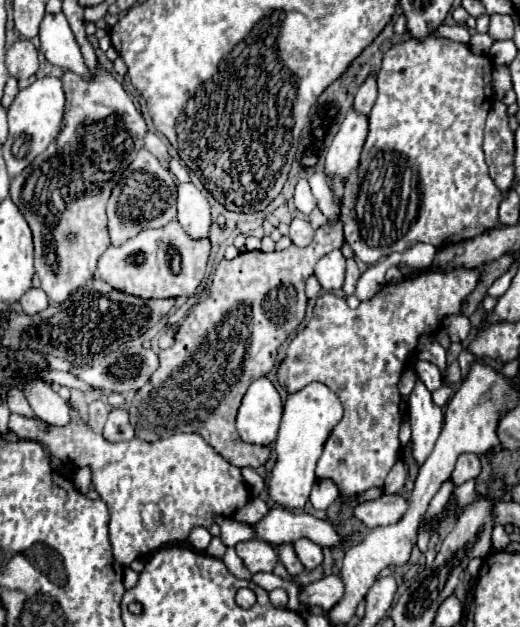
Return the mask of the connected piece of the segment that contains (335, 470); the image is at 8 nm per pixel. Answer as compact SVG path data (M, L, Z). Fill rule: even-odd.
M458 268L452 272L424 270L412 278L404 278L400 284L386 284L374 298L360 302L356 310L348 308L346 300L334 296L332 292L326 292L316 300L308 326L292 338L286 350L286 364L282 360L276 376L282 388L286 382L288 394L302 390L310 382L322 382L340 398L344 406L344 418L336 424L336 428L332 428L328 440L324 442L324 450L316 466L318 480L326 478L334 480L342 496L362 494L368 488L382 488L386 474L400 458L398 428L402 416L400 416L398 380L404 362L416 350L420 336L436 334L442 318L460 312L460 304L474 290L478 276L480 276L478 270L466 270L466 268Z

